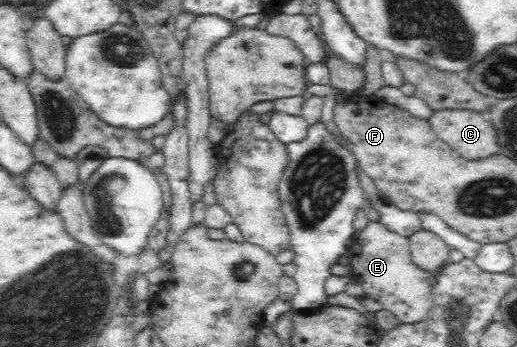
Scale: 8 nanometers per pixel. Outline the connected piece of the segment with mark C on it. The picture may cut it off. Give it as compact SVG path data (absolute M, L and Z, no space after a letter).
M472 110L434 111L427 119L436 136L466 160L501 155L496 129L489 117Z

